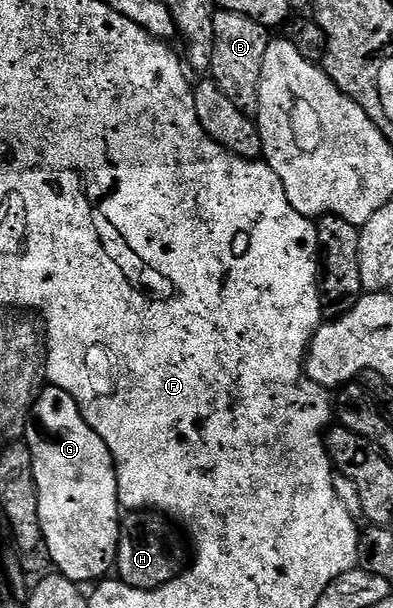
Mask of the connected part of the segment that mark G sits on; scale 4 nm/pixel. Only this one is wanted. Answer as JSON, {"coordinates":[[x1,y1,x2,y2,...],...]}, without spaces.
{"coordinates":[[55,385,45,388,34,398,24,434,39,493,41,544,63,577,75,583,97,583,115,568,118,559,122,523,116,467,104,439,88,427,76,399]]}

